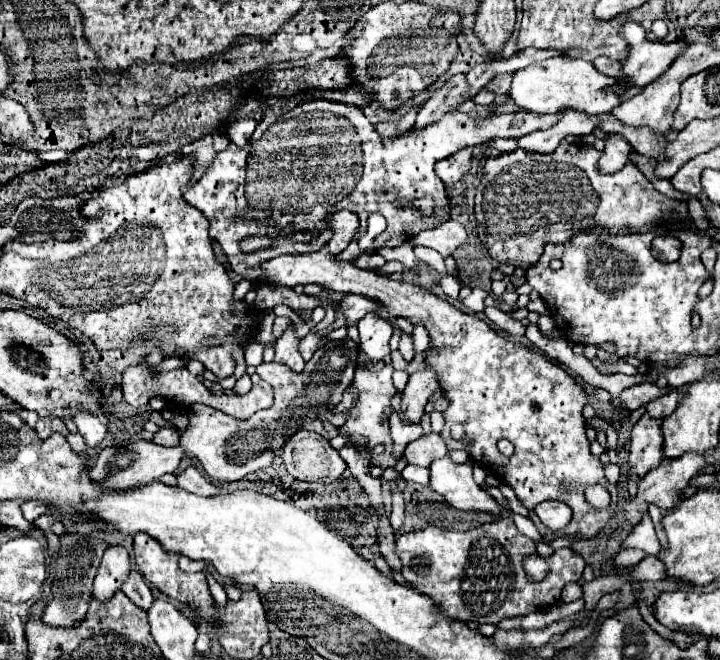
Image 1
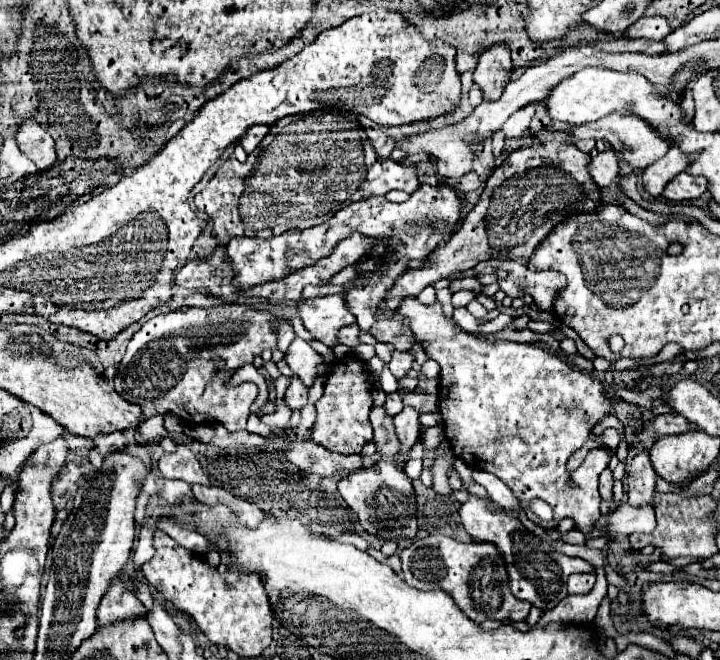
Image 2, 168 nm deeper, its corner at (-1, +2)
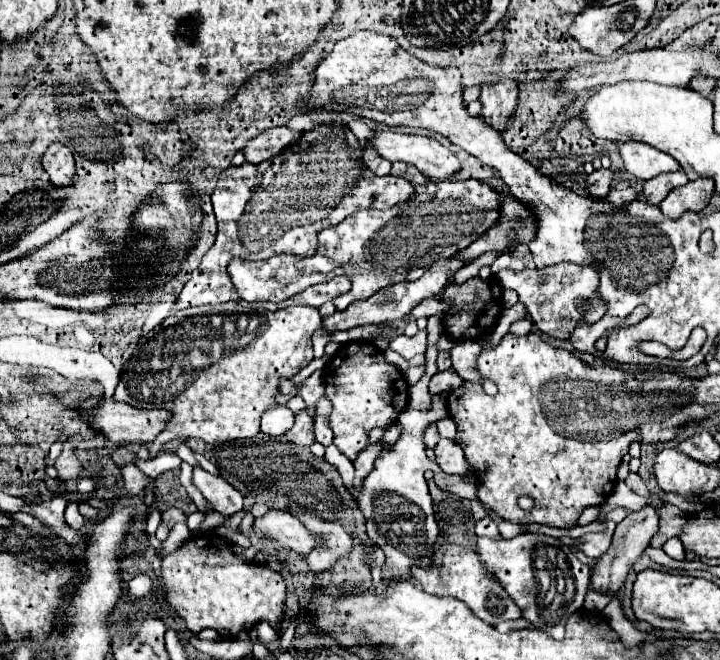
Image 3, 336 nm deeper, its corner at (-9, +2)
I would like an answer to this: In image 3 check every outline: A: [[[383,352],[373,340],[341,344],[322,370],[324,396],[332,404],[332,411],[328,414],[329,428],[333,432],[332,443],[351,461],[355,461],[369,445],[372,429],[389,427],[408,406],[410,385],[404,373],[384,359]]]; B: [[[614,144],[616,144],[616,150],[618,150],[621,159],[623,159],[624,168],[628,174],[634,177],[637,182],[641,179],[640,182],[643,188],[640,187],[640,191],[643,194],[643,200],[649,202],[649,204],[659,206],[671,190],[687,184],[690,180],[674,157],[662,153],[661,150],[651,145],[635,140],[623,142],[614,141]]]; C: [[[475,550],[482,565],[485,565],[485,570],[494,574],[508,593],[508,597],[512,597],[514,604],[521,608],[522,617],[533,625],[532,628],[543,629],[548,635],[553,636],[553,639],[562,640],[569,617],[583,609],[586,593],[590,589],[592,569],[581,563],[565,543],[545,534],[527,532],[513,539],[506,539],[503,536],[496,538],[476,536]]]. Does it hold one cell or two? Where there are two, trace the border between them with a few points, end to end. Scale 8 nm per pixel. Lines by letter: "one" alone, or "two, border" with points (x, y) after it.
A: one
B: two, border (680, 168), (661, 172), (642, 183)
C: one

